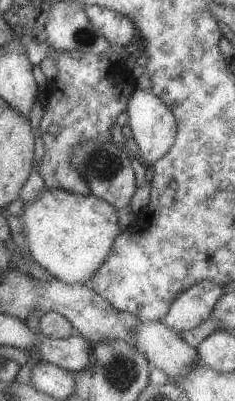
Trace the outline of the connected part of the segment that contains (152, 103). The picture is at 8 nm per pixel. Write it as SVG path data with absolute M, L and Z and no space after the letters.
M142 89L133 91L130 98L128 98L128 102L126 102L125 111L127 123L130 127L129 134L138 147L136 157L146 164L146 167L153 166L174 144L176 125L172 112L158 96L154 96L151 91Z

